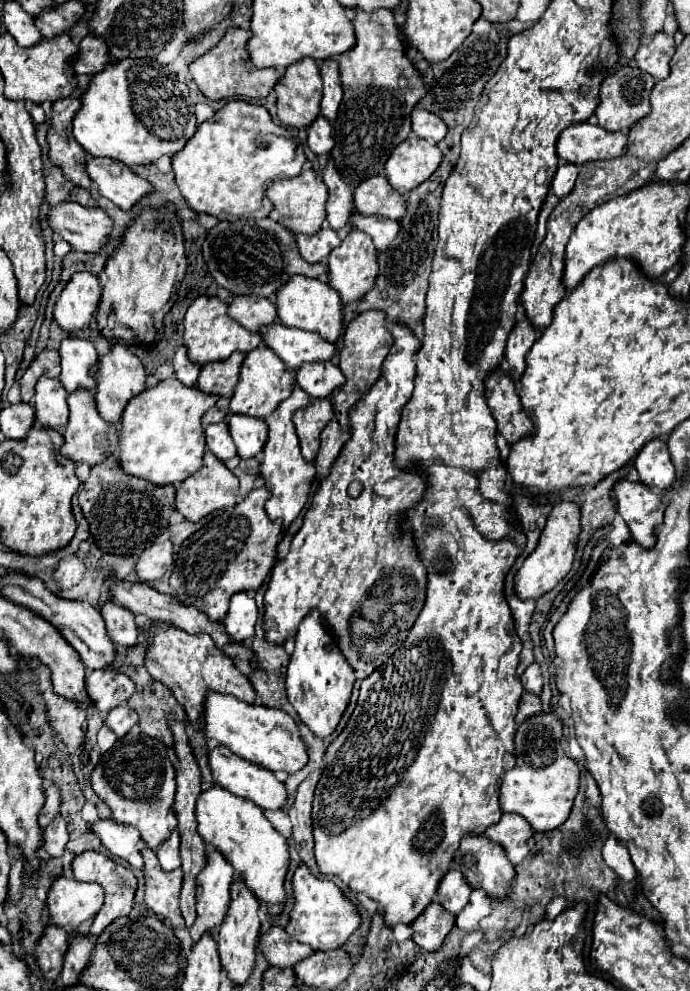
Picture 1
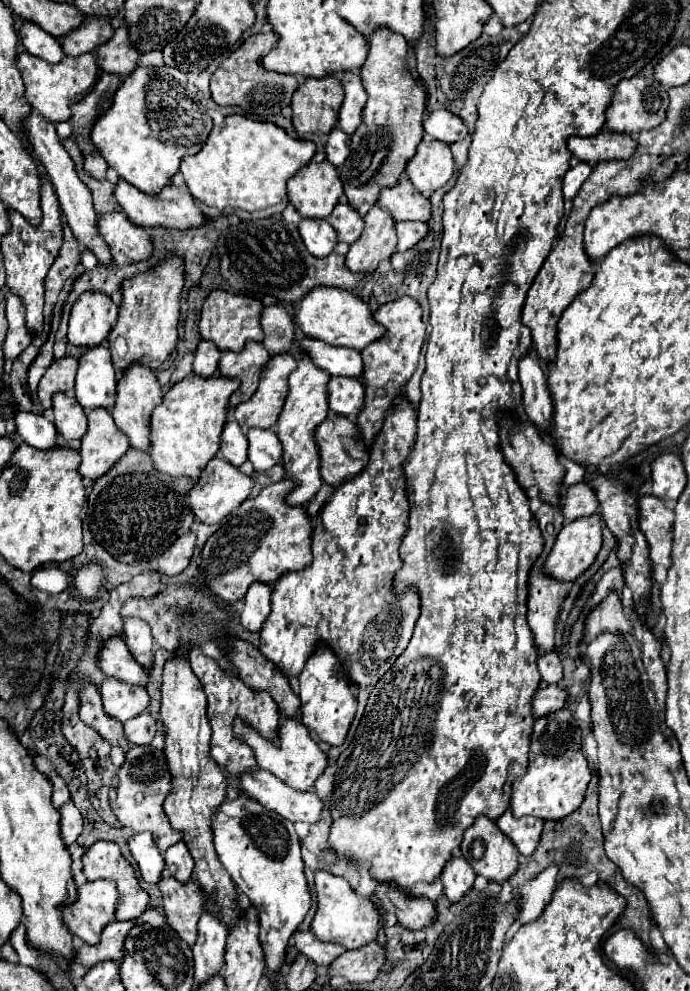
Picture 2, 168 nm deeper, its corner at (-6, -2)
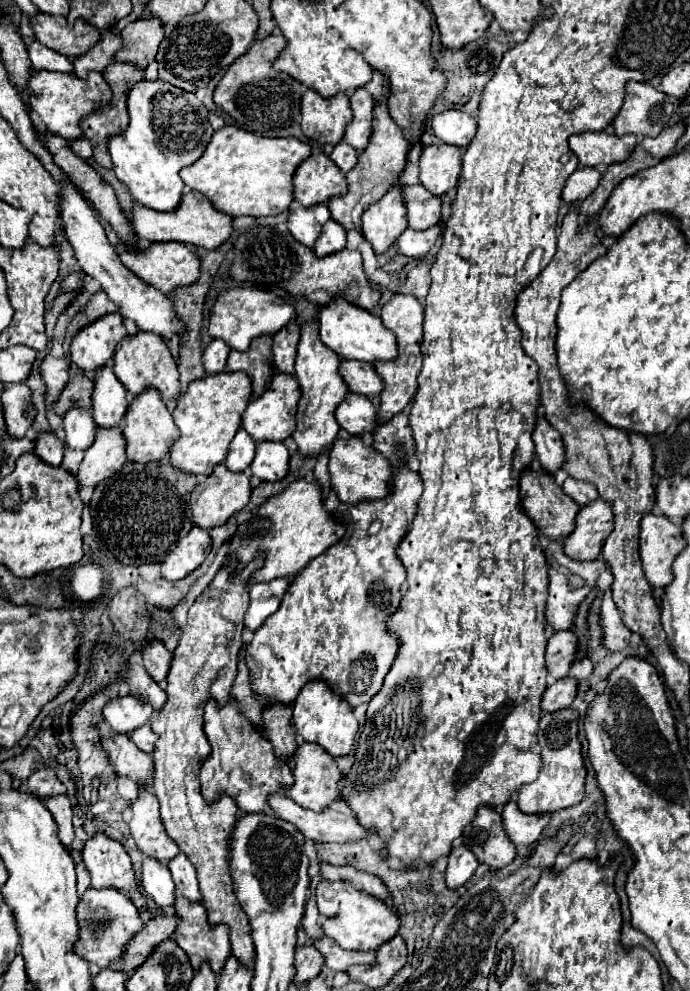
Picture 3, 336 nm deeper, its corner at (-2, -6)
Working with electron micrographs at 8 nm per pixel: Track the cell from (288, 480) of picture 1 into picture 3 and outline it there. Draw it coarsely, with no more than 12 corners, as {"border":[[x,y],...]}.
{"border":[[316,324],[302,326],[292,440],[304,458],[332,446],[348,386]]}

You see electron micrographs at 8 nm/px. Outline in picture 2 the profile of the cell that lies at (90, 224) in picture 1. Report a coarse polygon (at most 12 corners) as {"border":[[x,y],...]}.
{"border":[[124,212],[100,216],[98,228],[116,266],[152,256],[150,230]]}

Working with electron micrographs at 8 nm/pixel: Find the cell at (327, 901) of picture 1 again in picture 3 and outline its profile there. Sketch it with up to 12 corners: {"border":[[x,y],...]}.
{"border":[[348,882],[316,888],[324,936],[340,948],[376,950],[398,932],[382,900]]}

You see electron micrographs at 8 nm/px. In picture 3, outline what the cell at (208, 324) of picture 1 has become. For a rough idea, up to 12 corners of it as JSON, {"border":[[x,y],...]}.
{"border":[[256,288],[218,294],[210,338],[244,352],[294,320],[292,304]]}

